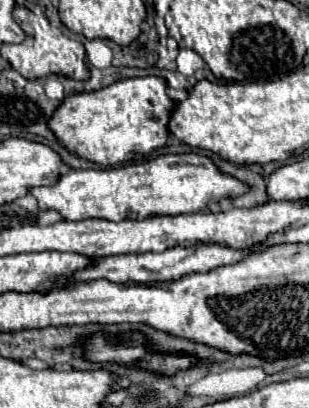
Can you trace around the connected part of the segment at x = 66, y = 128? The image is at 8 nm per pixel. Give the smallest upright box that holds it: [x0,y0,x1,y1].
[50,77,176,167]

